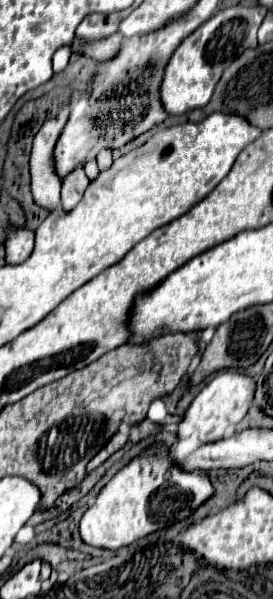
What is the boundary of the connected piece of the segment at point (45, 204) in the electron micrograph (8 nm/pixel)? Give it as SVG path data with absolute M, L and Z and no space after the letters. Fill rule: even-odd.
M69 106L61 108L55 116L51 116L41 130L35 136L33 142L33 154L31 154L31 192L33 202L49 212L53 212L59 206L59 192L61 192L61 180L55 176L51 152L55 146L55 140L59 138L59 132L63 130L63 124L67 122Z

